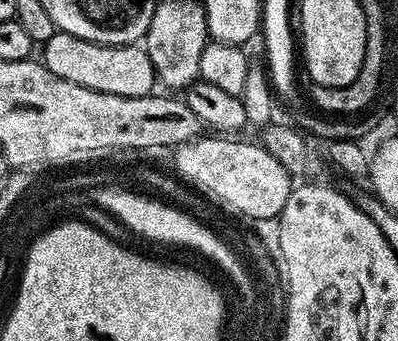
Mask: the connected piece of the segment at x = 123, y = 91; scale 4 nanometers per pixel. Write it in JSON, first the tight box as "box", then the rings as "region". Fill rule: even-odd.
{"box":[41,30,157,97],"region":[[[56,30],[55,35],[49,37],[47,43],[42,44],[41,51],[43,66],[57,73],[57,77],[73,81],[73,85],[81,85],[85,89],[113,93],[121,97],[141,97],[152,94],[157,87],[153,62],[139,45],[111,47],[108,43],[85,41]]]}

